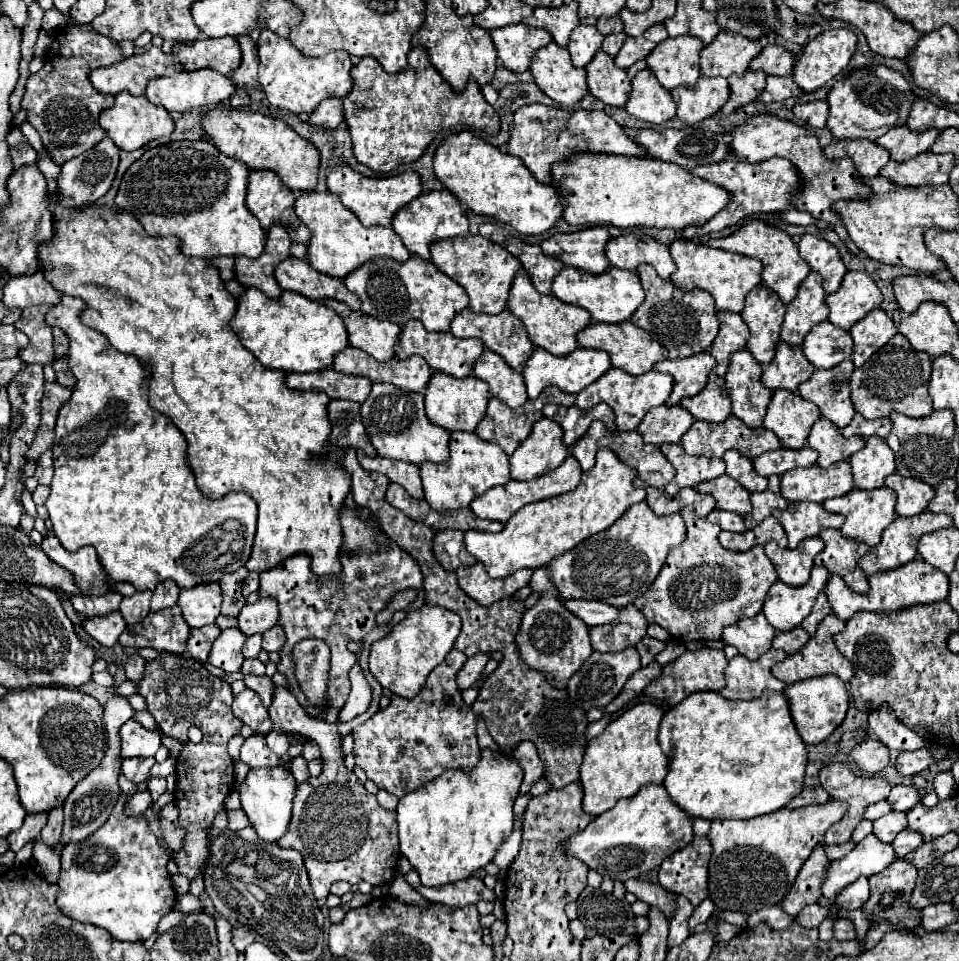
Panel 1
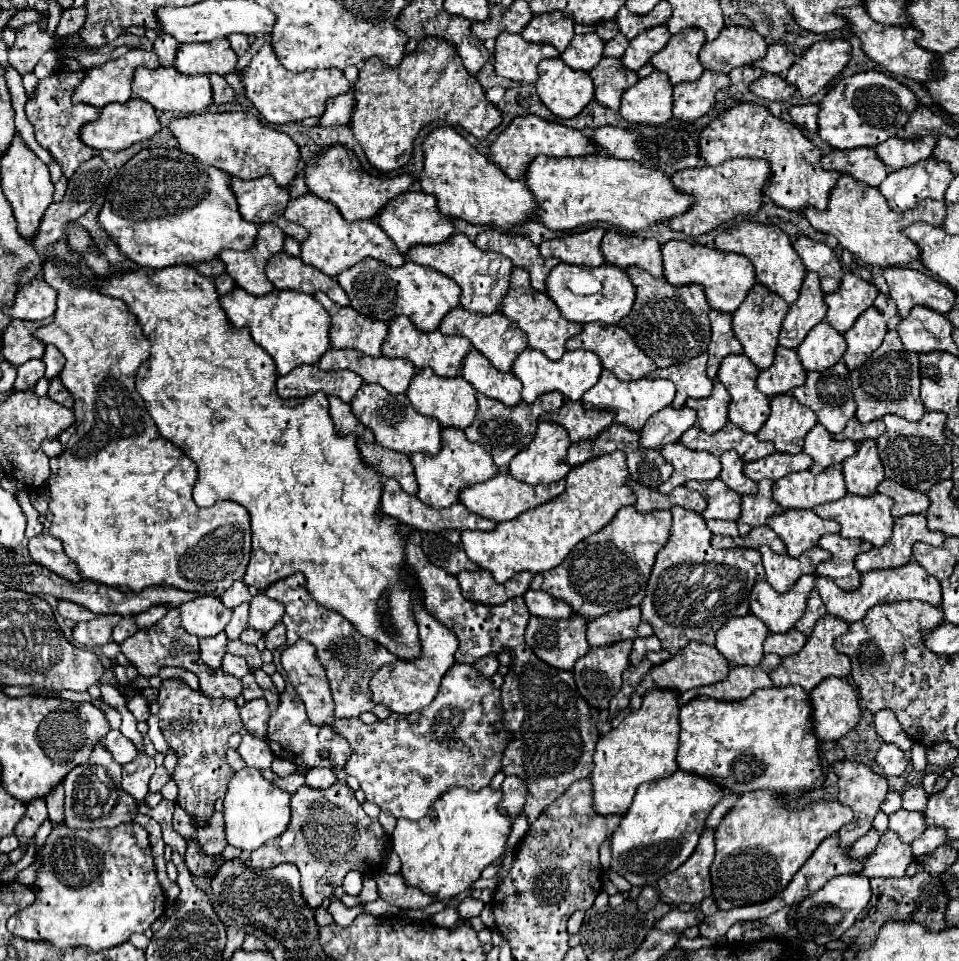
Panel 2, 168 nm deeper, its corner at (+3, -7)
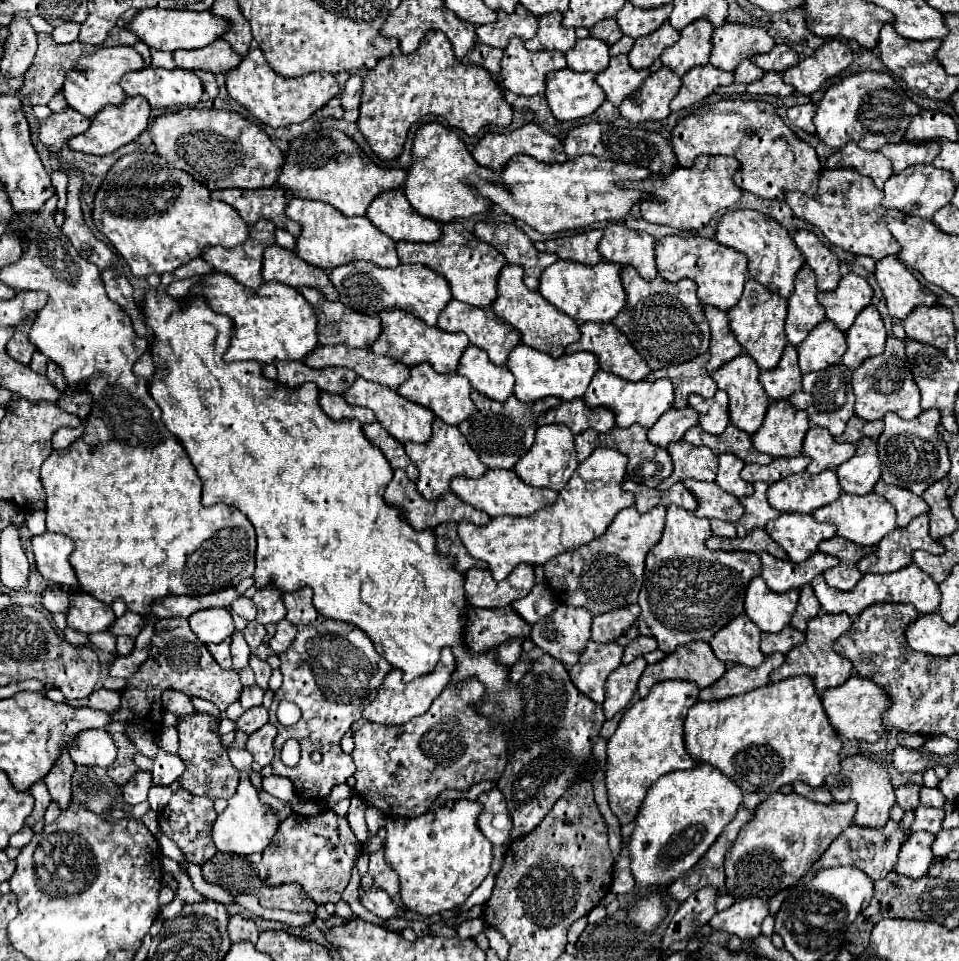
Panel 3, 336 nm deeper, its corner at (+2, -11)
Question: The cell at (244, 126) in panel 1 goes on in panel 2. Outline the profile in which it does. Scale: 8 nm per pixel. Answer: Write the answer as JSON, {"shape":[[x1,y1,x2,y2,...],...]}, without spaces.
{"shape":[[203,112,175,118,169,122,169,128,183,152,193,154,201,164,215,166,241,180,253,180,271,174,279,186,287,188,299,174,299,146,287,134,261,124,247,112]]}

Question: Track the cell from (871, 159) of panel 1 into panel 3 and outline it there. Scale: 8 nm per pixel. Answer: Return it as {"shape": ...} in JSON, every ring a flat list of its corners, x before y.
{"shape":[[848,142,844,148,834,152,828,158,826,166,828,168,854,168,862,176,872,178,876,188,880,188,880,190,882,190,884,182,892,176,892,164,890,164,890,160,886,160,884,154,862,150,854,142]]}

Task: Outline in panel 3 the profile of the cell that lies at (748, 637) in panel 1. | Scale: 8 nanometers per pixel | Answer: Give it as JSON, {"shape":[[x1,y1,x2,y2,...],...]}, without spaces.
{"shape":[[740,614,722,630,718,630,718,634,714,634,708,644,722,662,756,668,764,660,764,654,760,650,760,634,762,632,758,630,758,626,746,614]]}

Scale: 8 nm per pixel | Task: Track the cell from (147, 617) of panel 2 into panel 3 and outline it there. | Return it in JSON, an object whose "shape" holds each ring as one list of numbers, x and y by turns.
{"shape":[[126,612,124,616,116,618,114,626,110,626,110,634,114,636,138,636,140,630,144,626,144,618,134,614,134,612]]}

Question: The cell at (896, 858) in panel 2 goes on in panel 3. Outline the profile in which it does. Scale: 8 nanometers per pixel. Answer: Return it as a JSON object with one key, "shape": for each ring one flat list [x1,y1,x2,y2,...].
{"shape":[[912,832,904,846,900,848,900,856,896,862,896,872,910,876,910,878,920,878,928,874,928,868,934,862,934,854,930,852,930,844,934,842,934,834,926,832]]}

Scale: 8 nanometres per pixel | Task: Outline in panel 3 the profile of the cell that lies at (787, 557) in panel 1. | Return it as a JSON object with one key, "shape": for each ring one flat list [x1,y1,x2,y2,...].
{"shape":[[762,552,760,560,762,560,762,578,774,592,788,592,790,588,802,588,804,584,810,584,818,574,826,572,832,566,838,566,838,558,822,552,816,552,814,556,810,556,800,564,790,560,778,560,768,552]]}

